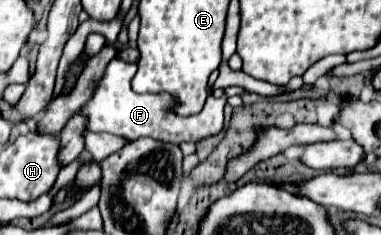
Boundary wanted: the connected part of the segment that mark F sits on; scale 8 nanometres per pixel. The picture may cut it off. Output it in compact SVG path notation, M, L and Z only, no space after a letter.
M119 57L111 59L109 65L103 71L103 77L97 81L97 87L93 89L91 99L77 109L75 113L87 117L87 129L95 131L95 133L113 133L119 137L125 137L129 141L135 141L139 137L151 137L151 139L159 139L159 141L167 141L167 143L181 143L181 141L199 141L203 137L215 135L223 129L223 107L225 107L225 97L215 99L213 95L207 99L205 107L201 113L197 115L189 115L189 117L179 117L171 111L171 107L175 105L175 99L171 99L171 95L137 95L131 89L131 79L137 73L137 65L135 63L127 63Z

